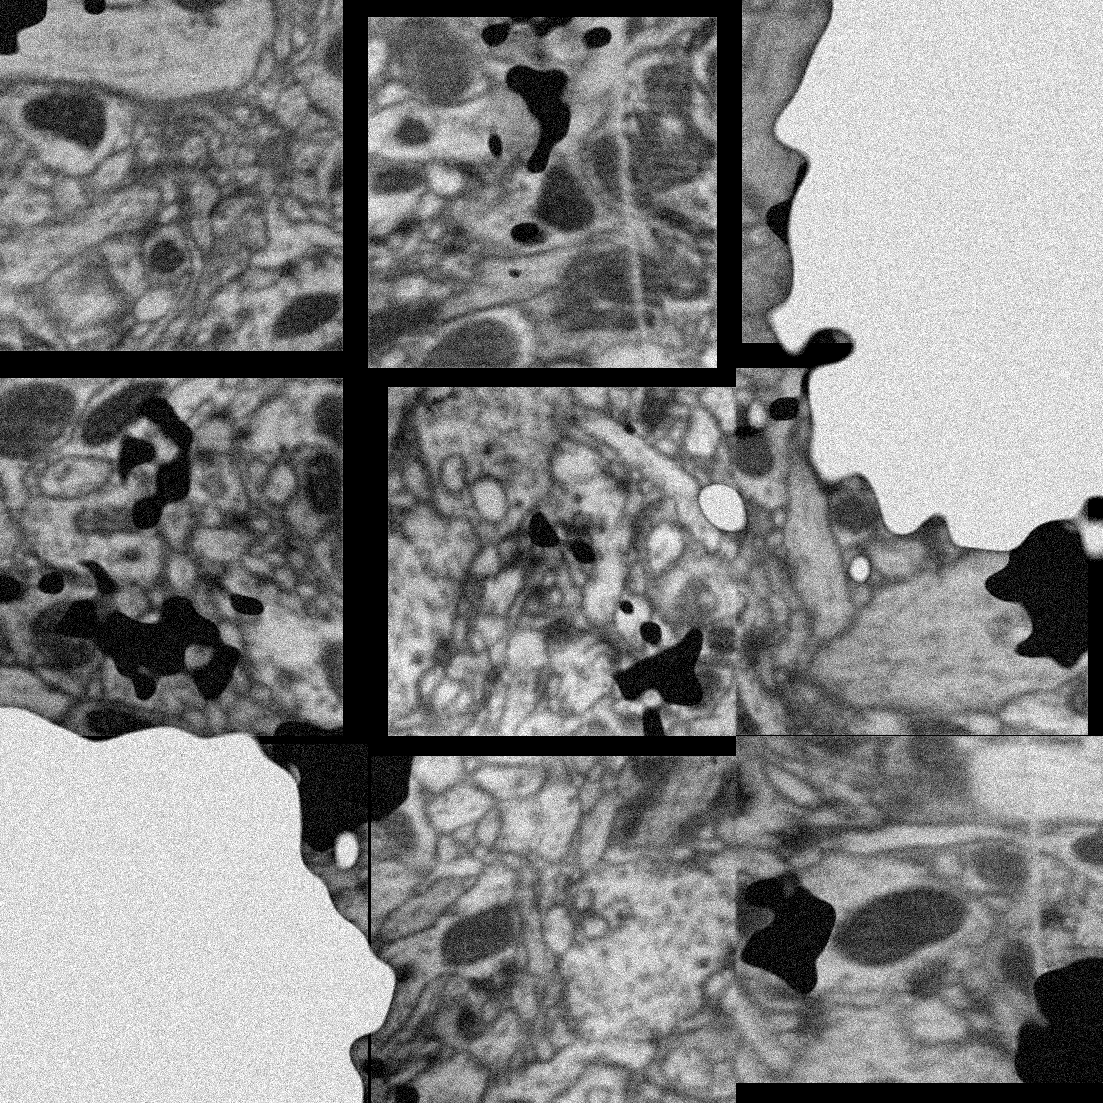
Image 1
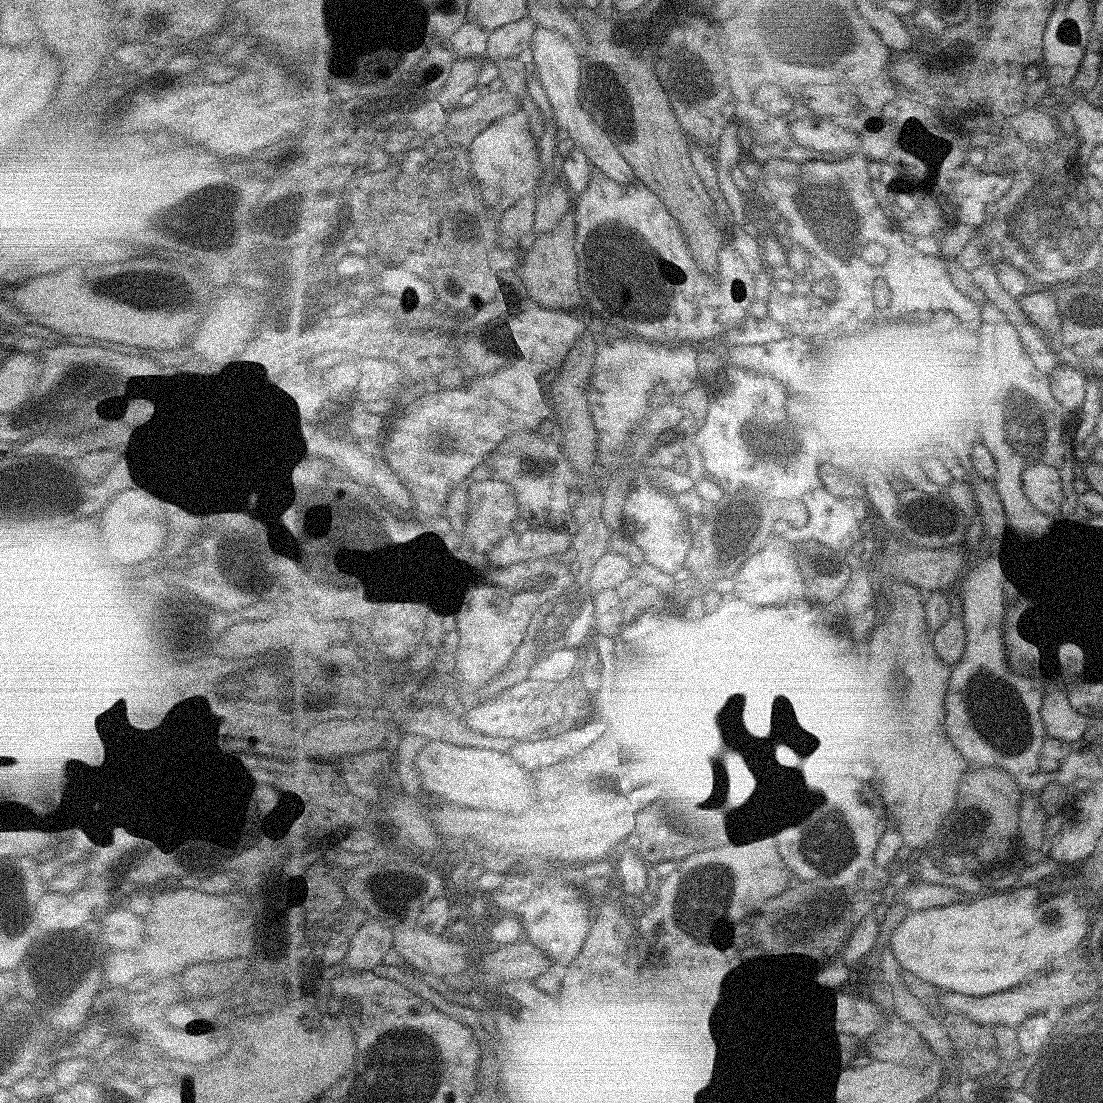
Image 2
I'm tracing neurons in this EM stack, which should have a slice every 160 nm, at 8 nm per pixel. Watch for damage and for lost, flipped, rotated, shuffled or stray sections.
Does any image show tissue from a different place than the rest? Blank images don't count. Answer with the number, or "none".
none

